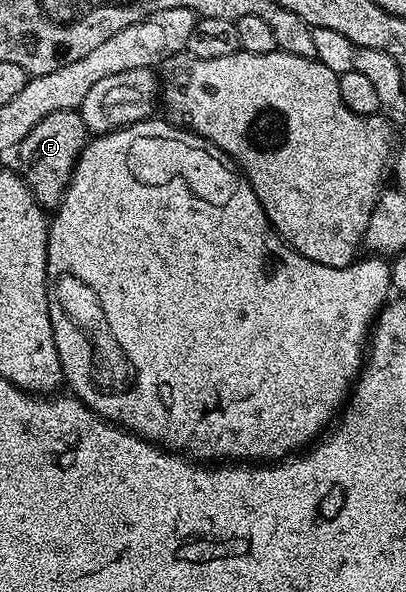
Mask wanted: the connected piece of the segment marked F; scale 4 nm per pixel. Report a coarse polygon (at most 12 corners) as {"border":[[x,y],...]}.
{"border":[[78,110],[40,118],[18,145],[43,210],[61,204],[88,131]]}

